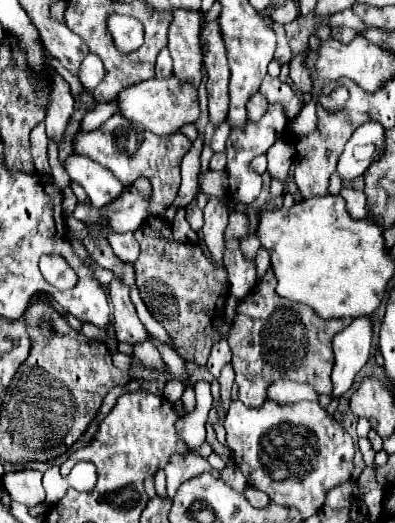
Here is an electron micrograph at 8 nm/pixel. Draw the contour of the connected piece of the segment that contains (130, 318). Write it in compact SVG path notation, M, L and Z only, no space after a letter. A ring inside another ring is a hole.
M114 276L110 282L110 300L114 308L114 326L118 342L136 344L138 340L144 340L148 332L130 300L130 288L118 276Z

